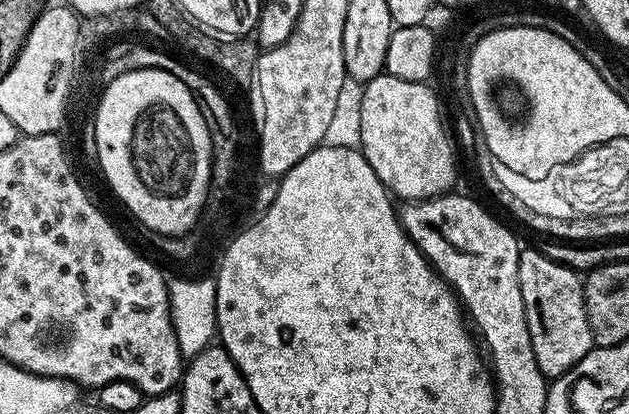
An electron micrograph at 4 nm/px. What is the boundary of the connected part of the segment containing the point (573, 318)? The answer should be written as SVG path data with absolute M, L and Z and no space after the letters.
M522 249L519 256L519 288L523 292L523 308L527 312L531 348L535 348L535 360L539 360L539 368L545 373L546 379L556 380L561 374L569 373L595 346L591 328L588 326L582 285L578 271L572 270L570 266L551 260L546 254L542 254L540 249Z

